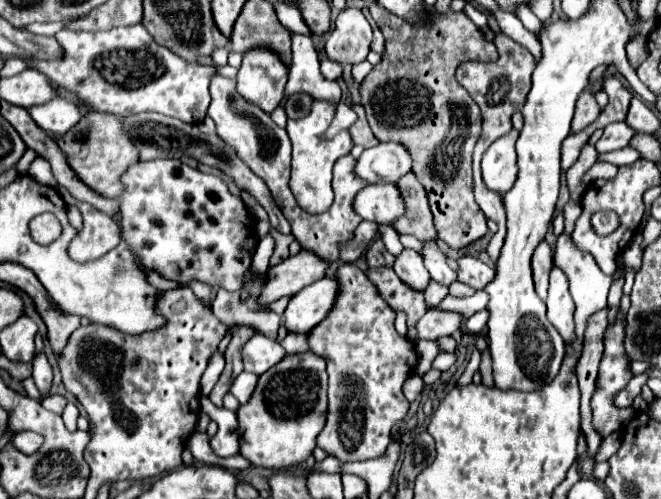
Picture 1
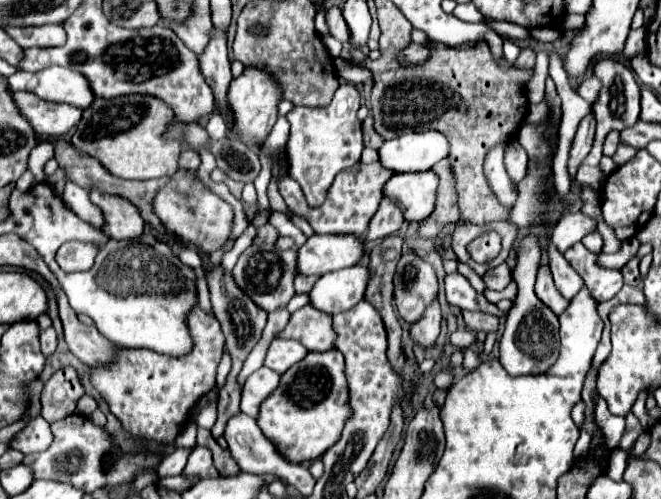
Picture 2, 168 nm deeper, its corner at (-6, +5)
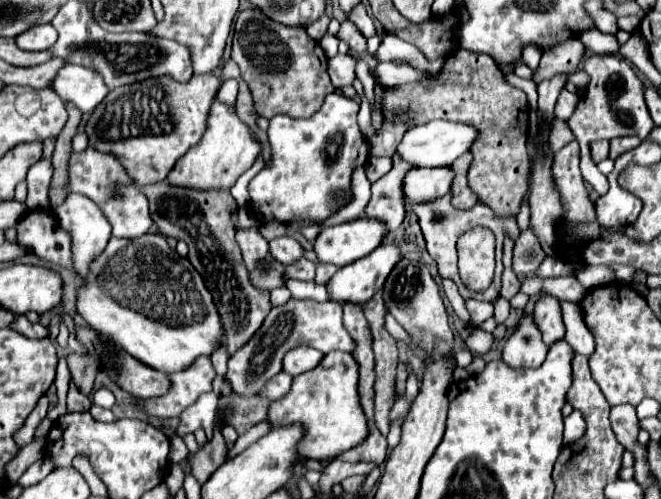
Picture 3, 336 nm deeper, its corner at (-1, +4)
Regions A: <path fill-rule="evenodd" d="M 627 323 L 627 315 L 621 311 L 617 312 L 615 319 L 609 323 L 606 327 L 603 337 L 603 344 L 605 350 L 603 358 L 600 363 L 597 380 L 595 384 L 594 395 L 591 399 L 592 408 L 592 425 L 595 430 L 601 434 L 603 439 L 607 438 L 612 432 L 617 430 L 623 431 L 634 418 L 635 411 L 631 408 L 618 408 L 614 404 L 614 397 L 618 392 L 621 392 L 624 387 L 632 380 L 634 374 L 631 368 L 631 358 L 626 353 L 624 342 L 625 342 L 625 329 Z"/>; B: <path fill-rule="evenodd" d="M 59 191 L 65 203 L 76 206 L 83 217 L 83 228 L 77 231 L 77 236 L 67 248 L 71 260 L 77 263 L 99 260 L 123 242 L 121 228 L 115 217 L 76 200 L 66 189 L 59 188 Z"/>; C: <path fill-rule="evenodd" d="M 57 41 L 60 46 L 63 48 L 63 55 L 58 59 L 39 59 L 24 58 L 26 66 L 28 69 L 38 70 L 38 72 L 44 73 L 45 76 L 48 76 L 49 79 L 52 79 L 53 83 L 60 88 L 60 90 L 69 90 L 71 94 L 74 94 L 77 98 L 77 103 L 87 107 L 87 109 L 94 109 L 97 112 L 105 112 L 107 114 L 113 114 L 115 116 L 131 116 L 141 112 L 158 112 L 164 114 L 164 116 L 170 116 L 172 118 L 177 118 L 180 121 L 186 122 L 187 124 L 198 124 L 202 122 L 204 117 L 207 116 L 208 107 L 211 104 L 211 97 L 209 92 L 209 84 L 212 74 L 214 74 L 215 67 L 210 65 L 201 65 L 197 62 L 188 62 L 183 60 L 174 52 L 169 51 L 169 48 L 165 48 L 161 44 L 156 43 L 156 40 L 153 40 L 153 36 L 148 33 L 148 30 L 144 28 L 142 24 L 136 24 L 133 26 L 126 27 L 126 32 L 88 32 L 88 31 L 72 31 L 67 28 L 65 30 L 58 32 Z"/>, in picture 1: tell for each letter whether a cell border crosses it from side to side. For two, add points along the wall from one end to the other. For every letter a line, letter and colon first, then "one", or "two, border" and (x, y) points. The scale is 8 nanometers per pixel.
A: one
B: one
C: one

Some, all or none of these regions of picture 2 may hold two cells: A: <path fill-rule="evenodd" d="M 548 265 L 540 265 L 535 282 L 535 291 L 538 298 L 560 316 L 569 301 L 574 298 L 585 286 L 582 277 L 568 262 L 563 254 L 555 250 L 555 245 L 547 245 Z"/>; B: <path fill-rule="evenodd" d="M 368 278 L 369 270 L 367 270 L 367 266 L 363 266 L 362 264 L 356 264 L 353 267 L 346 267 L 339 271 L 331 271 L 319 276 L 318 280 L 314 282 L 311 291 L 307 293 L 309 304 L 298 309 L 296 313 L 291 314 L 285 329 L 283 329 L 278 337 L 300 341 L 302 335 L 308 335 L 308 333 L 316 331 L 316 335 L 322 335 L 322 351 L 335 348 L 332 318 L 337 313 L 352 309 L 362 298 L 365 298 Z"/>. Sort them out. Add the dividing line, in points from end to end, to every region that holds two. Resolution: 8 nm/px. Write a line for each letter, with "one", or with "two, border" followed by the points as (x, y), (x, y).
A: two, border (549, 264), (555, 288), (568, 302)
B: two, border (309, 304), (327, 314), (333, 315)

